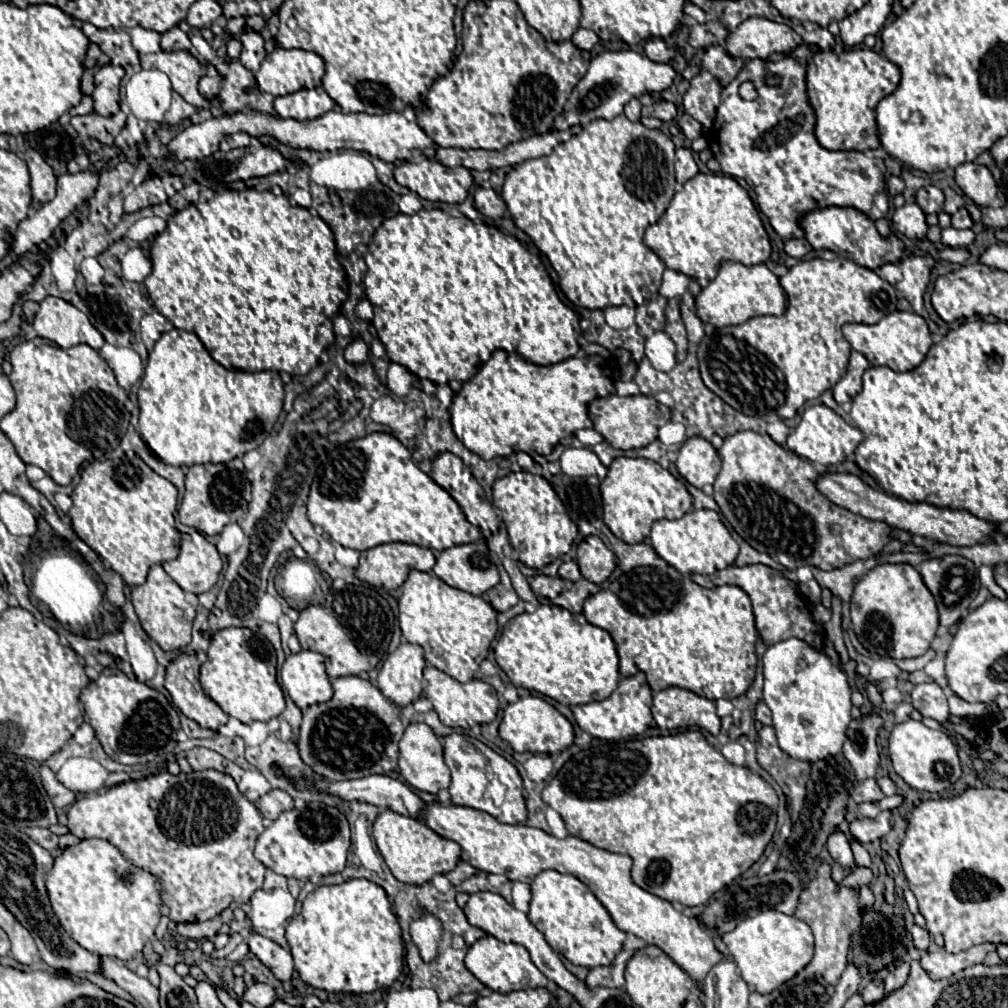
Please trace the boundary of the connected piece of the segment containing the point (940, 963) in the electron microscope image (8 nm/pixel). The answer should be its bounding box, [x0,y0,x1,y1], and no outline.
[920,944,996,980]

